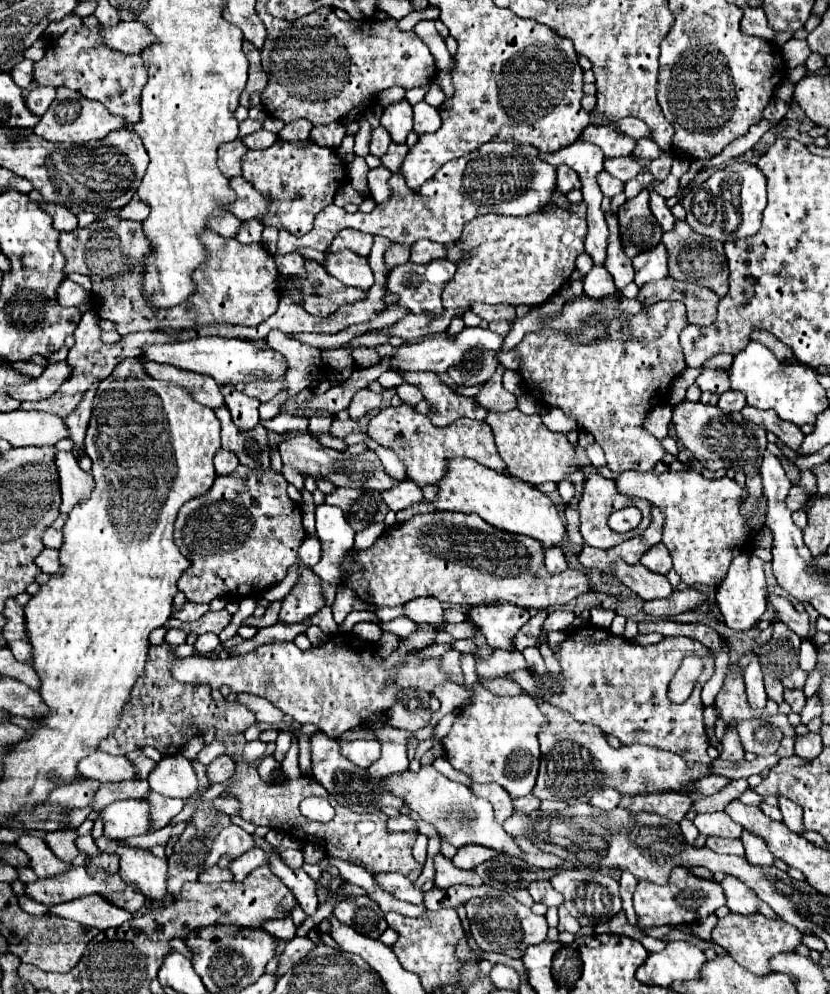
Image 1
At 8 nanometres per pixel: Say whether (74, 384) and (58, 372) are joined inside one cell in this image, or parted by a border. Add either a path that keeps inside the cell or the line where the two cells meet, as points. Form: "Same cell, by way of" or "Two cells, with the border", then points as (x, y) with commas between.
Two cells, with the border (22, 402), (38, 402), (54, 395), (62, 387), (65, 379), (71, 374), (72, 369), (66, 361)

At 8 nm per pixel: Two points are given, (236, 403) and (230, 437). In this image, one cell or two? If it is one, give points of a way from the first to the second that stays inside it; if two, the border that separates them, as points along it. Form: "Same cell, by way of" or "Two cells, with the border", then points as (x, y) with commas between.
Two cells, with the border (225, 406), (227, 406), (227, 409), (229, 409), (234, 426), (237, 427), (239, 431), (250, 431), (251, 429), (254, 429), (258, 424), (261, 423)

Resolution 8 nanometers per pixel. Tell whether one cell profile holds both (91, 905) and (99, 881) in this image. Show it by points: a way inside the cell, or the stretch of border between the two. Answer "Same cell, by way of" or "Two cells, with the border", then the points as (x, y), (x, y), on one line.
Two cells, with the border (52, 907), (87, 895), (100, 895), (100, 898), (106, 899), (106, 902), (112, 903), (115, 907), (120, 907), (122, 910), (131, 913)

